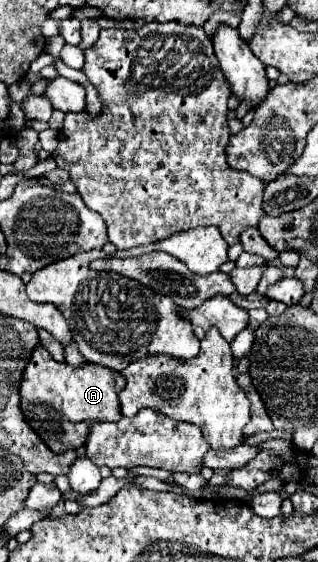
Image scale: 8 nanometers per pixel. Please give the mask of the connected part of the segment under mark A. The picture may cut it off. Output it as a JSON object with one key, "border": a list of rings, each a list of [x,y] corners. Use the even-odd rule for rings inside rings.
{"border":[[[37,345],[27,361],[19,385],[21,409],[31,429],[55,453],[77,449],[85,443],[89,427],[97,421],[119,421],[121,407],[117,393],[125,387],[125,377],[117,371],[99,365],[83,363],[71,367],[69,363],[55,361],[43,345]]]}

